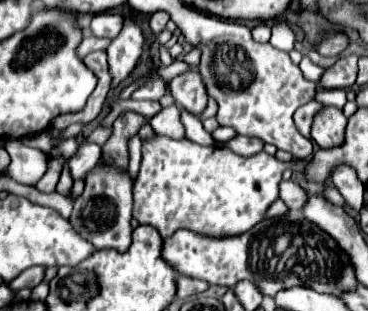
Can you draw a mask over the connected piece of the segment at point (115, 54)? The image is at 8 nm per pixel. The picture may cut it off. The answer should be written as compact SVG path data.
M126 19L122 33L116 39L112 39L112 43L106 49L112 89L118 87L118 83L122 83L128 77L128 73L134 69L142 53L142 43L144 43L144 37L142 37L140 27L132 19Z

